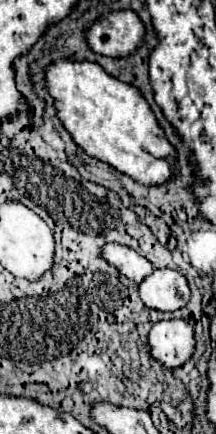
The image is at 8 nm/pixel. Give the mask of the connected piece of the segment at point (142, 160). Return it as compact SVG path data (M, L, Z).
M57 59L45 71L45 87L61 125L87 155L109 163L143 185L159 185L173 175L175 151L133 85L107 75L97 63Z

